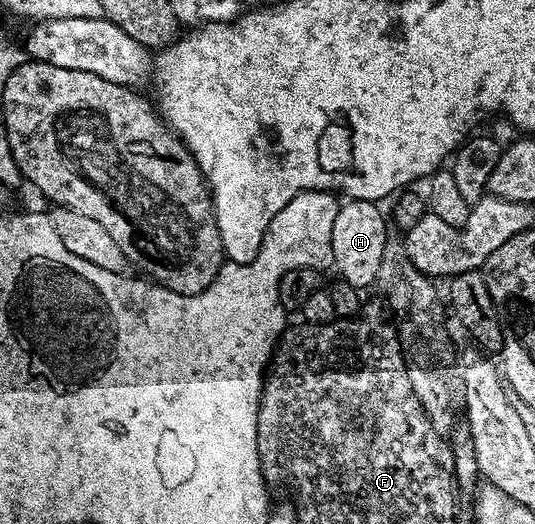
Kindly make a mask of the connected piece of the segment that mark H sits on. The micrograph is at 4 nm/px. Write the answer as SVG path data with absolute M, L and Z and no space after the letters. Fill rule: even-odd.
M370 199L346 200L340 204L336 220L333 221L332 266L339 271L338 278L342 282L353 285L360 291L366 290L367 286L372 286L378 280L381 261L389 242L389 225L378 207L380 206Z

